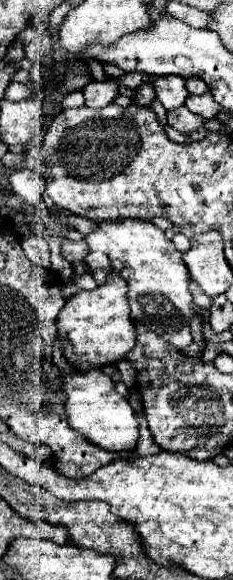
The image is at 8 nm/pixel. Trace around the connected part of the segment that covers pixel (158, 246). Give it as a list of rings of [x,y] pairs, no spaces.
[[[126,218],[120,224],[102,224],[98,232],[86,236],[86,242],[90,246],[86,268],[98,284],[108,280],[108,274],[118,274],[128,282],[132,320],[148,326],[148,330],[156,332],[172,348],[182,350],[192,344],[190,322],[198,314],[194,312],[196,304],[188,290],[190,274],[182,262],[182,252],[176,250],[174,242],[160,228],[146,220]]]

